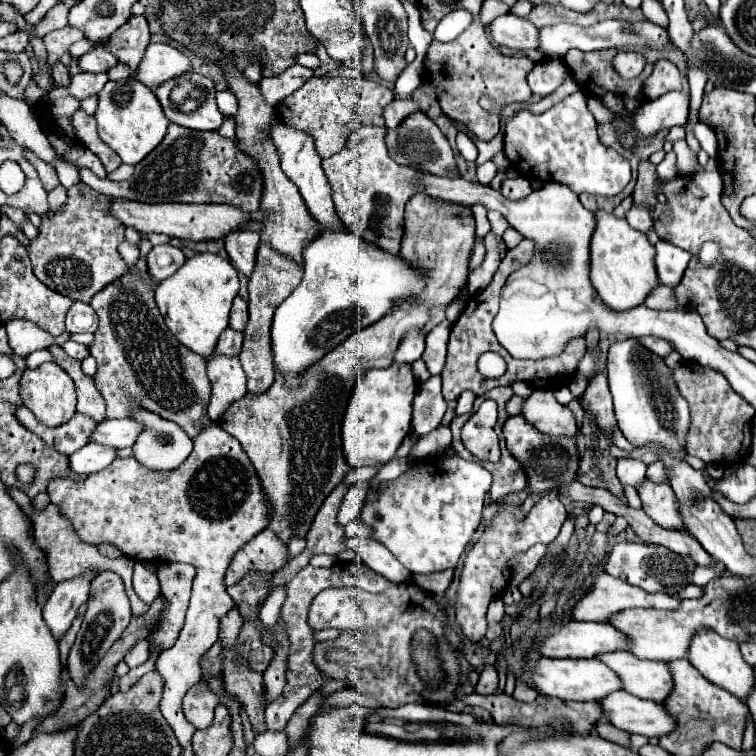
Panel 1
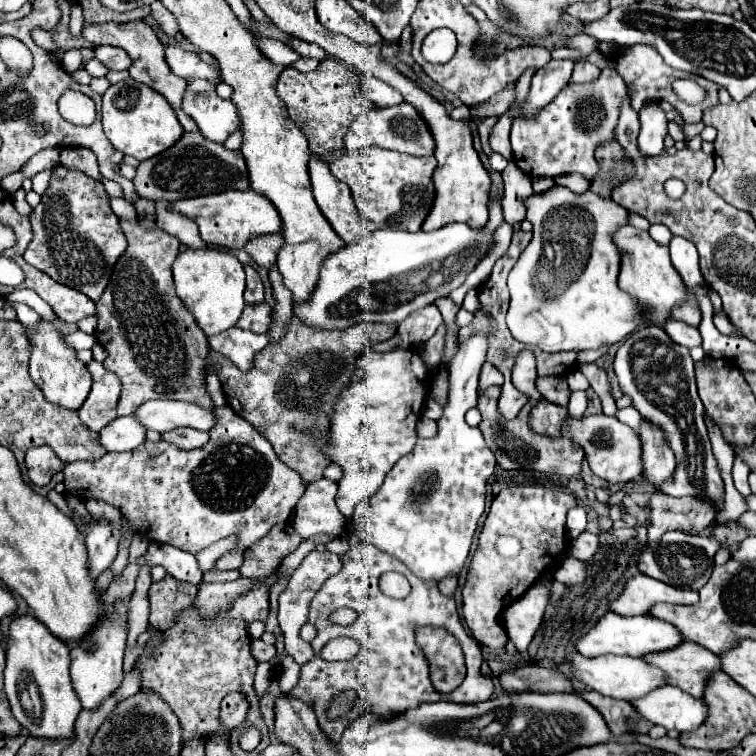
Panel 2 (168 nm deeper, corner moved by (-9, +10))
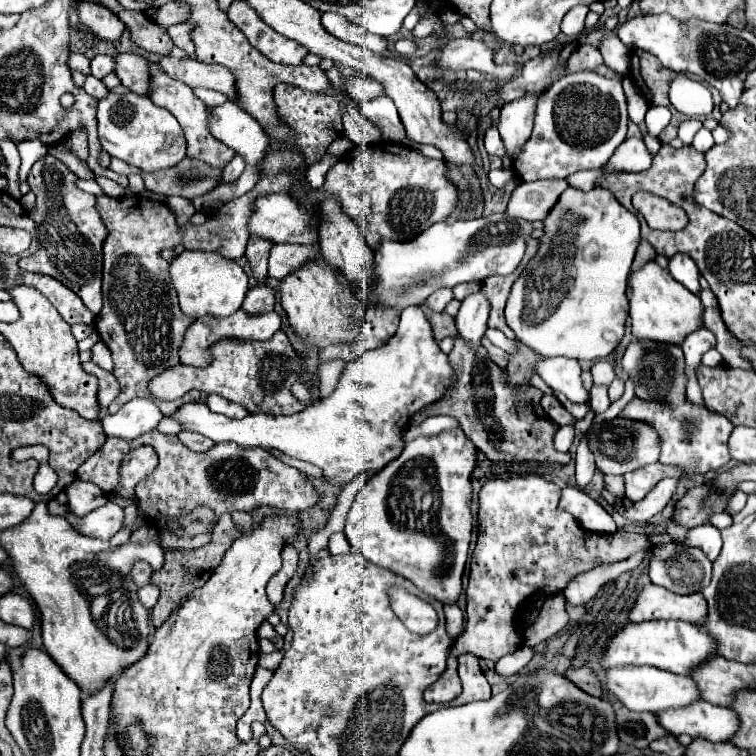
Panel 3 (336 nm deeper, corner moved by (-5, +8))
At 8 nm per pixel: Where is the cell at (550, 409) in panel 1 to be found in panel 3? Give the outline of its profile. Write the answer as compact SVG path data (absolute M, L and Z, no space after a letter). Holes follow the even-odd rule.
M625 418L599 422L587 432L587 442L595 454L595 464L601 474L621 476L659 460L659 436L651 426L643 426L643 422L631 422Z

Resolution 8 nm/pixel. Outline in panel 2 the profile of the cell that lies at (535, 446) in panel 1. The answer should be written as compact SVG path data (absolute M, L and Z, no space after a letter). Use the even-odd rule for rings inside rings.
M541 400L531 412L531 428L537 434L559 436L559 426L555 426L555 412L567 412L563 406L555 406L547 400Z

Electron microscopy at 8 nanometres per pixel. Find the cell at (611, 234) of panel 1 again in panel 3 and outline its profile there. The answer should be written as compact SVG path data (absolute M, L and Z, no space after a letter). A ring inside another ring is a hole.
M651 260L645 266L641 266L639 270L631 272L629 286L631 286L629 316L631 316L633 336L637 340L647 338L647 340L655 340L655 342L681 344L689 332L701 328L701 314L703 314L701 300L695 294L691 294L683 284L675 282L675 278L671 278L669 270L661 268L655 260Z

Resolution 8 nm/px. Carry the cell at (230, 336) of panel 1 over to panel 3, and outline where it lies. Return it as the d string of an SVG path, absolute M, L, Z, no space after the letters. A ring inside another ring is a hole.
M255 286L247 292L247 298L243 302L243 312L247 314L267 314L273 310L275 304L275 294L267 286Z

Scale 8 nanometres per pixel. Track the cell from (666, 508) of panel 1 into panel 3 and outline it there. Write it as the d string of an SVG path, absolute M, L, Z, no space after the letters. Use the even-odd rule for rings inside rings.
M633 398L623 410L621 418L645 422L655 428L655 432L661 438L661 464L677 464L691 468L691 462L695 462L695 474L705 474L711 470L721 470L731 460L727 440L733 432L733 426L727 418L721 414L709 412L707 408L697 408L689 402L679 406L679 410L663 410L663 406L655 406L655 402L639 402L639 398Z

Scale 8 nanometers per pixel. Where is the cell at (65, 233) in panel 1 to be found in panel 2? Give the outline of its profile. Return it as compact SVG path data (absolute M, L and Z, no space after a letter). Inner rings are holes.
M55 166L55 176L51 176L51 184L41 196L41 202L31 210L29 220L33 226L33 240L25 250L25 262L97 302L117 258L127 248L119 218L109 206L105 186L83 172Z

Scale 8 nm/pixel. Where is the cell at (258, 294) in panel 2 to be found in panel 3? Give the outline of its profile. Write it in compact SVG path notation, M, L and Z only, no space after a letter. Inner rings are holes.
M249 238L245 258L251 266L253 278L263 282L267 278L267 250L271 250L273 242L263 242L263 238Z

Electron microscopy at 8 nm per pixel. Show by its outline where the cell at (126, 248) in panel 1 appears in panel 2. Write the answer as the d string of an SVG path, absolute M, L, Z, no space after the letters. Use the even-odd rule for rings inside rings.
M109 198L109 204L113 208L113 212L125 220L135 220L137 218L137 212L133 208L133 204L125 202L125 198Z

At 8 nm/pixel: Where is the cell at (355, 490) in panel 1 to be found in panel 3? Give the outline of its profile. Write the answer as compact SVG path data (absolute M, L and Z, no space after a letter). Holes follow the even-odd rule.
M407 308L401 312L401 322L395 336L383 344L381 348L367 350L361 358L349 362L339 378L337 388L319 402L311 404L299 414L293 416L271 416L271 414L249 414L243 420L231 420L223 414L211 412L205 404L189 402L183 404L169 418L177 420L183 430L203 434L213 442L237 442L241 446L261 446L261 448L277 448L293 458L311 462L325 472L325 478L337 490L345 488L359 474L375 474L383 470L389 462L399 458L405 448L403 432L411 420L411 416L420 409L441 400L449 394L451 386L451 366L447 354L441 352L435 340L431 340L431 326L421 308Z

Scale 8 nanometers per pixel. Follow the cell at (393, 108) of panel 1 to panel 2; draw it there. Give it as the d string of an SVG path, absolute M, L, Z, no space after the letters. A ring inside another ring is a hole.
M353 68L361 76L361 92L375 104L375 106L395 106L403 102L403 96L391 88L389 84L371 78L367 74L361 74L357 68Z

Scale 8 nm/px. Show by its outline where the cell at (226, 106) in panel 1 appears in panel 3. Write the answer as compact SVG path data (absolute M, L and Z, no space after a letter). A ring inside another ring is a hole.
M193 88L193 92L203 100L205 106L213 108L213 106L221 106L227 102L227 96L223 96L221 92L215 92L215 90L209 90L209 88Z

